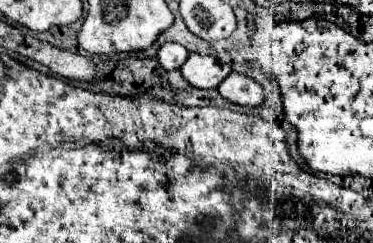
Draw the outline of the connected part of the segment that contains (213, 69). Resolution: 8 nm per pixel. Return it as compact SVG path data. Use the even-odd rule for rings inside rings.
M189 54L181 66L183 78L195 88L217 88L229 72L229 64L221 64L213 56L203 54Z

